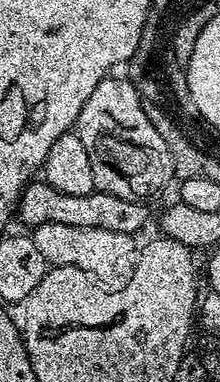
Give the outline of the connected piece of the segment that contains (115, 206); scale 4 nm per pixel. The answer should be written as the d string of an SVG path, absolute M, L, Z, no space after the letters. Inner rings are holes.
M34 180L21 192L17 201L16 217L22 218L29 228L39 224L54 222L55 224L71 224L75 228L103 228L107 232L123 232L136 235L146 224L149 210L146 203L129 201L119 196L111 196L94 192L87 196L67 196L55 188L51 188L44 180Z

